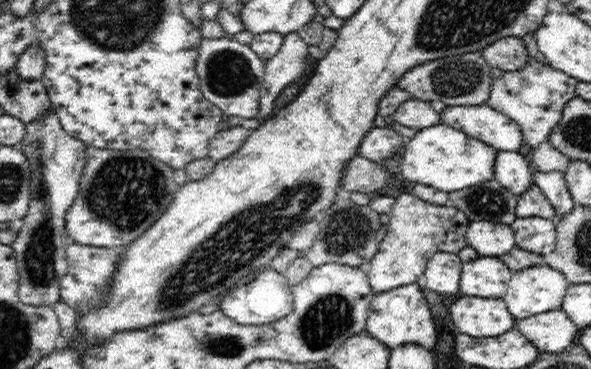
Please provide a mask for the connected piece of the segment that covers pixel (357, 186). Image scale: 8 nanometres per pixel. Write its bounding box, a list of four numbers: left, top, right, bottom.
[341,156,395,193]

